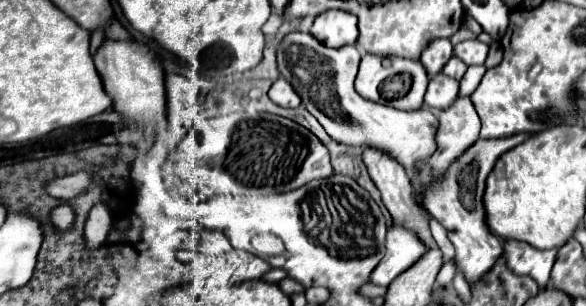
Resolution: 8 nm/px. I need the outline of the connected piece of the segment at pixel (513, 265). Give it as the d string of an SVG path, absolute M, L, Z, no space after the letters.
M504 241L504 259L508 269L518 275L532 277L540 287L550 281L550 271L556 261L556 249L536 249L524 241Z

